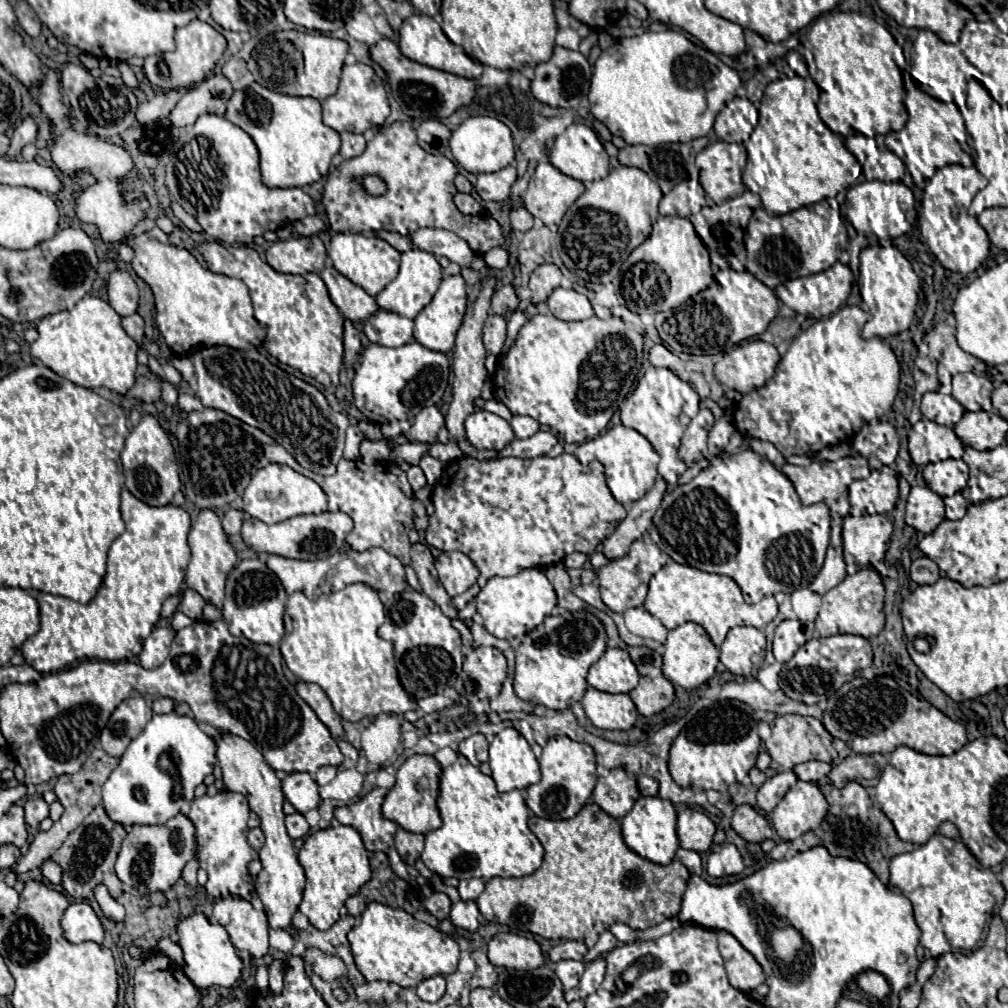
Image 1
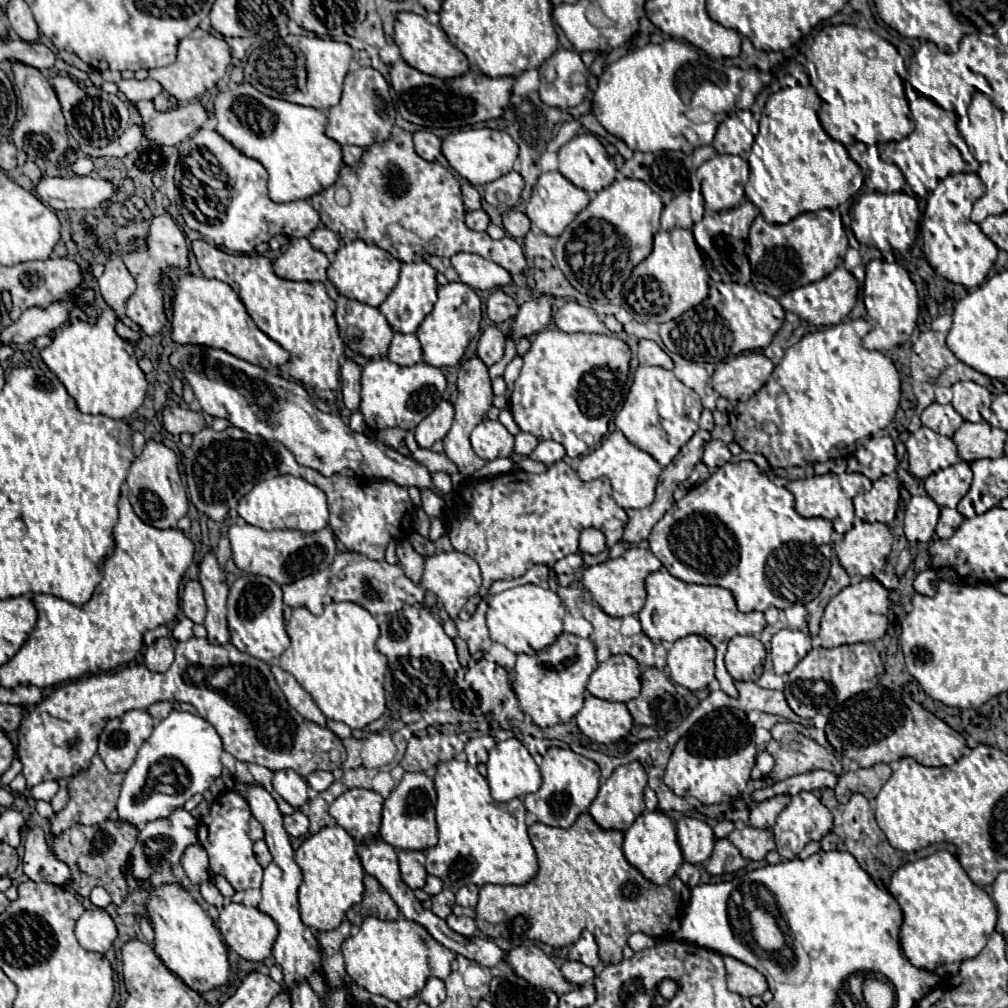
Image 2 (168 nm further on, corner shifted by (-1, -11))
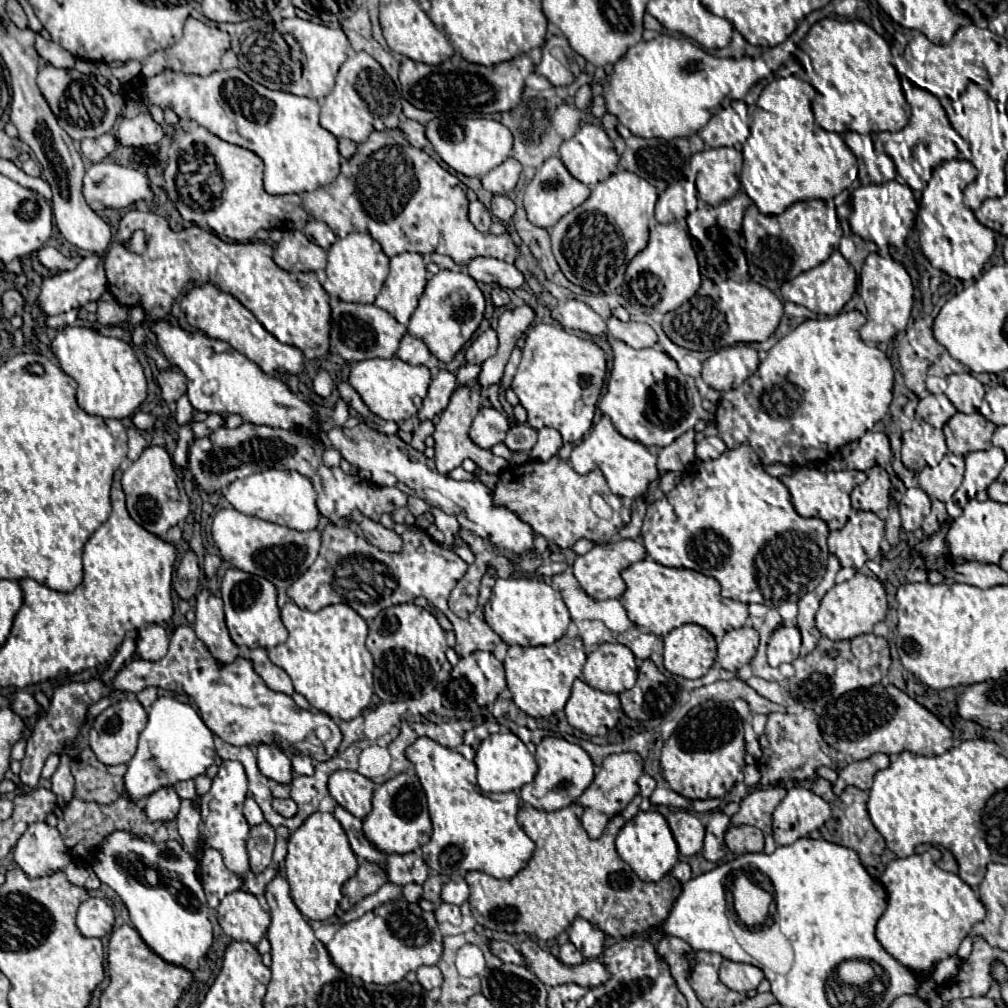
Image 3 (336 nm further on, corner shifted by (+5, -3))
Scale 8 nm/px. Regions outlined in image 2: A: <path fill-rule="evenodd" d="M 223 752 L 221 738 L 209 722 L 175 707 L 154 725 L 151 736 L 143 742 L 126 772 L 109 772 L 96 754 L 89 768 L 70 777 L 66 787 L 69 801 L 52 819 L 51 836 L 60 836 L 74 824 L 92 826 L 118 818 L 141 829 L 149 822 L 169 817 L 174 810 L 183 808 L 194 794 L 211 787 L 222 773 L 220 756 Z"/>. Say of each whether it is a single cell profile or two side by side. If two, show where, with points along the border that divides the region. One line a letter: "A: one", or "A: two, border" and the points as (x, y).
A: two, border (124, 773), (115, 804), (115, 814), (117, 817)

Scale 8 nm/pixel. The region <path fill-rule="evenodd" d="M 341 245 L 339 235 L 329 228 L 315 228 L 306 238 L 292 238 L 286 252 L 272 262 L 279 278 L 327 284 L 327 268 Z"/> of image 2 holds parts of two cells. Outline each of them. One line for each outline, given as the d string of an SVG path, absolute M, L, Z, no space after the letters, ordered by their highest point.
M324 226L315 228L307 237L307 240L313 245L313 248L326 254L330 260L334 259L334 254L337 253L341 245L339 235Z
M307 237L292 238L288 246L288 250L272 262L273 271L279 278L327 284L327 268L331 260L326 254L313 248Z

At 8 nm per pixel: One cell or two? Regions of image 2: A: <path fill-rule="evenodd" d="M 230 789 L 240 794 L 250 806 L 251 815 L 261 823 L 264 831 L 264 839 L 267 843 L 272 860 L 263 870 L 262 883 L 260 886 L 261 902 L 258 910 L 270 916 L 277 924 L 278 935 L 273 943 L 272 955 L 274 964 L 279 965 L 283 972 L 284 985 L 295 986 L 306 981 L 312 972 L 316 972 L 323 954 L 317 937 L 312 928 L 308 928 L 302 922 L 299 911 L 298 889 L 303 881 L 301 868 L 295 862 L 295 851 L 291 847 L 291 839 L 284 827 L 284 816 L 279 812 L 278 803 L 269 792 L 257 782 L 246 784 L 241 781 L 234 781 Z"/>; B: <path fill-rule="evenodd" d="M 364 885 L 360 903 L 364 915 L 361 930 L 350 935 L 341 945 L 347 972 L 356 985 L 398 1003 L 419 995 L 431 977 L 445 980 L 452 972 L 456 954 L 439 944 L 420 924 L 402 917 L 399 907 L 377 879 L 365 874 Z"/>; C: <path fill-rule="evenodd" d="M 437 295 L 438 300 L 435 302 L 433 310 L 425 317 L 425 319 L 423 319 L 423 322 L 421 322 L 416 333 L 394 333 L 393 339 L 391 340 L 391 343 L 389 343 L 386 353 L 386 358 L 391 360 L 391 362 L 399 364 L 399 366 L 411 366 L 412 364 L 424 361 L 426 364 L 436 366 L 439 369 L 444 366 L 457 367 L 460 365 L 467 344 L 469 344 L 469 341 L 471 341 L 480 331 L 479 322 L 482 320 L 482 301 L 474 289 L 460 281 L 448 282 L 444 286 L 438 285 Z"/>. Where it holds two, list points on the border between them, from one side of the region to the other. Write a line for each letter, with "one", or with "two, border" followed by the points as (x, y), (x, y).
A: one
B: two, border (400, 916), (392, 920), (383, 920), (375, 915), (364, 917)
C: two, border (416, 333), (420, 347), (423, 360)

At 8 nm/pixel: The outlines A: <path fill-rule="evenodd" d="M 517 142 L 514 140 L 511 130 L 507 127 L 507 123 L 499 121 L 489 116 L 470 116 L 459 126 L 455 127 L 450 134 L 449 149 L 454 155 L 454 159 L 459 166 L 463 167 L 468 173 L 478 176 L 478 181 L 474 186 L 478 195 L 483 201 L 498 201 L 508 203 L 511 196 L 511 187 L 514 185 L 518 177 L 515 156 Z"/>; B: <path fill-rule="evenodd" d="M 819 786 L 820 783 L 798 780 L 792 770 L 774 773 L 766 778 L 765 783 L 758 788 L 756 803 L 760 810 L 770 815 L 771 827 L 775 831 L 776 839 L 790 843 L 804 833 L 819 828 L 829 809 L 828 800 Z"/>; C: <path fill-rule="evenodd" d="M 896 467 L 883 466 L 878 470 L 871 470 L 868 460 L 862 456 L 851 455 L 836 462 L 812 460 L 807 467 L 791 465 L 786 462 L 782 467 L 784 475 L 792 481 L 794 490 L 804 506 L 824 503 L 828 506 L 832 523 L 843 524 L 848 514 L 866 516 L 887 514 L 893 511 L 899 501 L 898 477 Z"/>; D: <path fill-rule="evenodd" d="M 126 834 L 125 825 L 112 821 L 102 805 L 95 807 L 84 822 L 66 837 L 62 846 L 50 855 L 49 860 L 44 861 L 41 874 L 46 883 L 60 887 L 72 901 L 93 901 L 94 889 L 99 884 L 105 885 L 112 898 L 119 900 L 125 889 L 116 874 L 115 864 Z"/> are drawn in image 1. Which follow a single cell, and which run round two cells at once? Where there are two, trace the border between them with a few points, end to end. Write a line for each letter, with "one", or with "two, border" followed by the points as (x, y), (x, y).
A: two, border (515, 165), (508, 164), (493, 172), (480, 172), (477, 175)
B: two, border (799, 780), (783, 795), (770, 815)
C: two, border (871, 470), (868, 476), (856, 479), (848, 487), (849, 507), (852, 512)
D: two, border (49, 860), (53, 860), (62, 870), (60, 886)

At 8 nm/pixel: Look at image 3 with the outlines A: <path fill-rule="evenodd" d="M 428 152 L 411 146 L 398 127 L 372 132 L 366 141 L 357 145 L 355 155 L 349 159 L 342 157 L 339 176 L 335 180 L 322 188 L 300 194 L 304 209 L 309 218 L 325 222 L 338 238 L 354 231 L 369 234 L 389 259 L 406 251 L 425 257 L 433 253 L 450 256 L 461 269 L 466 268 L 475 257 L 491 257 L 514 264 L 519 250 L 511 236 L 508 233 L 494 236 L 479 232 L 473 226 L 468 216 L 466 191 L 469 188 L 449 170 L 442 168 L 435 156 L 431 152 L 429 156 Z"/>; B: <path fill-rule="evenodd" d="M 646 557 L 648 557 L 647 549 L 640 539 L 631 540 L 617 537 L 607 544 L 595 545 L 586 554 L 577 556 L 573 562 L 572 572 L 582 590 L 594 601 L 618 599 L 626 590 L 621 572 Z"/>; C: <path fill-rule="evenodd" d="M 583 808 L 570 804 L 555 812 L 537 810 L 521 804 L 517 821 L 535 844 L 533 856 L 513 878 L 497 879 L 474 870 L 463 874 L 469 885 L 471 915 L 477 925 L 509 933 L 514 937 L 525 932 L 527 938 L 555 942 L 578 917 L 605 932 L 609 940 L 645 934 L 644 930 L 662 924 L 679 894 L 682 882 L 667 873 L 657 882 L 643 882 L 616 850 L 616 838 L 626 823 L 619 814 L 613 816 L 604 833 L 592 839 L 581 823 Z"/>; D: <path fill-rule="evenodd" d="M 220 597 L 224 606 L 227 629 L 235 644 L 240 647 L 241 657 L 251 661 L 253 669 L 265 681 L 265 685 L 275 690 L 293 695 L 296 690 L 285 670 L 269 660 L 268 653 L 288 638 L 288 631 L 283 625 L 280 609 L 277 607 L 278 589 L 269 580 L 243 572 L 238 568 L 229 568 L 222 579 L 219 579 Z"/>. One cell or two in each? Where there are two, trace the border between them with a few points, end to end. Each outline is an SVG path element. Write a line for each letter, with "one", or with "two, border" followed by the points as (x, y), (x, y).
A: one
B: one
C: one
D: two, border (240, 647), (263, 647), (268, 651)

